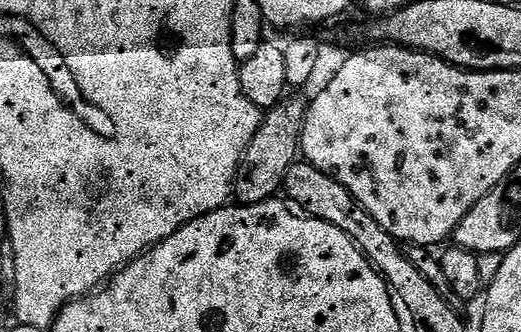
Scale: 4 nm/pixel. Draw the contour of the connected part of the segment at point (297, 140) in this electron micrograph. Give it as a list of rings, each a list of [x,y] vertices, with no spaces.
[[[288,95],[266,109],[257,134],[253,134],[253,142],[249,142],[235,175],[233,196],[238,203],[260,204],[280,195],[285,174],[301,156],[303,123],[307,117],[308,101],[299,96],[302,95]]]

